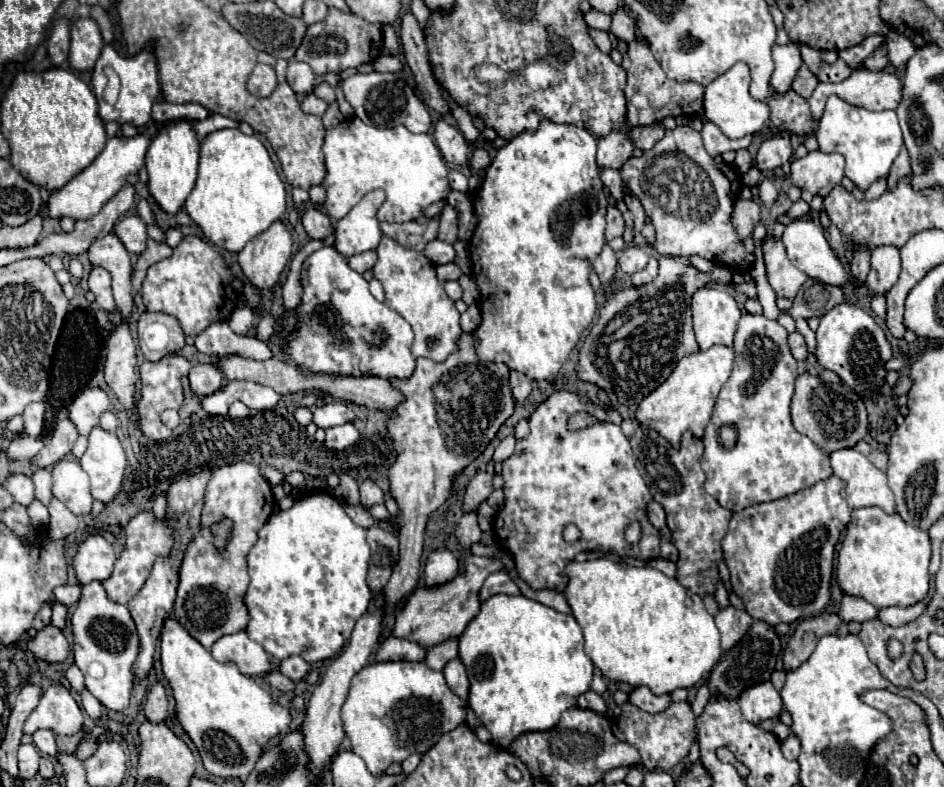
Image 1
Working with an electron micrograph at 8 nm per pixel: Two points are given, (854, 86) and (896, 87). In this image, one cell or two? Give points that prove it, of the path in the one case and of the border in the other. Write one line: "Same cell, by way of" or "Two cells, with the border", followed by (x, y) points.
Same cell, by way of (875, 89)

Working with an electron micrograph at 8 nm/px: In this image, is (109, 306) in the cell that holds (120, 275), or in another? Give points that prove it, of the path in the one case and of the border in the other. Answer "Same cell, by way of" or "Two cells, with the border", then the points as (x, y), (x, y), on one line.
Two cells, with the border (93, 267), (105, 268), (112, 275), (113, 297), (116, 301), (117, 306), (116, 314)

